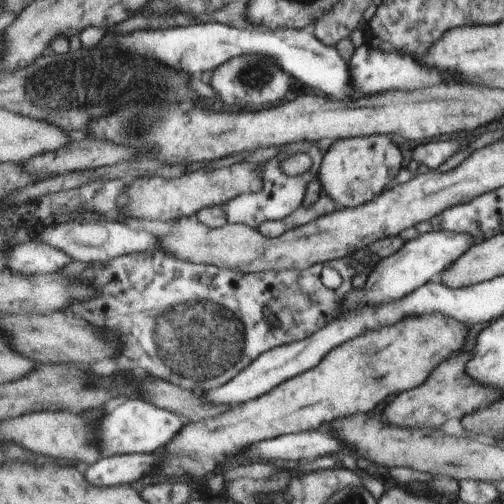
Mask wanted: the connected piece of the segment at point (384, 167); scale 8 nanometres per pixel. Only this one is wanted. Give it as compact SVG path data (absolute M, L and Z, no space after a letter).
M368 135L336 141L323 160L319 174L323 191L328 191L340 208L357 207L372 201L396 178L402 166L398 146L386 135Z

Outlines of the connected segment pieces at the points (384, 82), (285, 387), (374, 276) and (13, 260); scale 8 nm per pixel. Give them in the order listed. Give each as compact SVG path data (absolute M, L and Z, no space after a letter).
M363 43L358 47L350 62L350 72L352 75L353 92L358 95L378 94L379 92L398 90L398 88L424 88L426 82L428 86L440 84L442 82L442 74L438 70L428 70L410 54L403 54L402 52L382 52L378 49L373 49L368 43Z
M438 313L424 314L424 316L414 316L414 318L404 318L400 324L394 326L382 326L378 330L368 330L360 336L355 336L350 342L345 342L330 352L324 358L318 368L296 376L294 380L278 386L274 392L252 400L248 404L236 406L232 412L213 419L203 421L189 421L185 430L176 437L164 451L167 452L167 460L163 463L158 473L169 477L186 476L208 476L214 472L220 464L226 464L230 456L240 454L244 448L250 444L256 444L258 440L268 440L268 438L278 438L290 432L306 432L306 430L318 430L322 424L330 424L338 418L346 418L358 412L370 412L378 404L382 404L388 396L394 396L404 390L416 388L424 384L424 380L430 376L430 372L446 360L454 352L460 353L464 342L466 342L466 325L451 316L442 316Z
M449 230L420 233L416 238L406 241L392 256L380 259L378 264L365 278L363 288L354 288L342 302L344 312L357 311L365 306L374 307L386 303L397 303L407 294L424 286L427 282L441 282L441 274L449 264L455 262L472 245L486 238L477 240L470 233L457 233Z
M36 239L9 249L8 269L27 275L58 273L73 260L64 249L60 250L50 243L42 243Z

